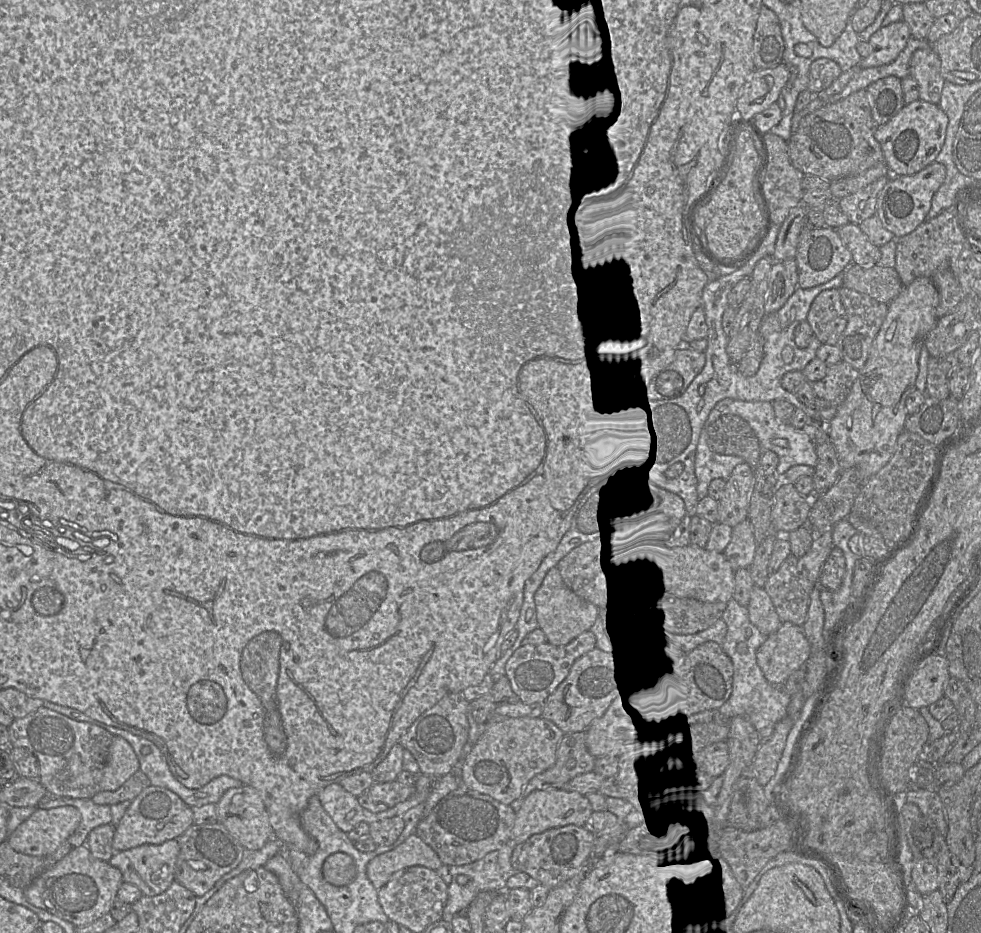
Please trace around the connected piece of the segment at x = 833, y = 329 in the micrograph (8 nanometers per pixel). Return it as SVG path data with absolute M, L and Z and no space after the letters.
M839 289L819 293L809 308L806 321L821 344L836 345L846 327L846 312Z

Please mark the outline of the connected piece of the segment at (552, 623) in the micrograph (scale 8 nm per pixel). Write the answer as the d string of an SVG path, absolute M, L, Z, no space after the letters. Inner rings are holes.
M557 566L545 575L542 584L535 593L538 628L546 635L549 644L565 646L581 633L592 630L600 618L600 608L579 598L564 583Z

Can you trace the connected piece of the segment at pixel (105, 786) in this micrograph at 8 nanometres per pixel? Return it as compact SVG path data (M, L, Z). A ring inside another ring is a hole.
M114 736L107 763L98 783L99 791L114 791L122 786L140 768L132 746L122 737Z

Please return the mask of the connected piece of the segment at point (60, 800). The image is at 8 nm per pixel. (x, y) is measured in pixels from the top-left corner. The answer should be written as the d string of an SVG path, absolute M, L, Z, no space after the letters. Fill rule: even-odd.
M54 797L47 802L39 802L37 807L38 809L51 809L66 805L75 806L81 813L80 824L67 839L67 843L73 848L86 844L86 839L94 828L112 822L110 806L95 804L91 799Z

